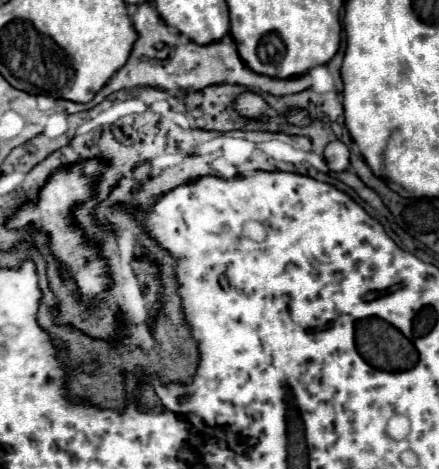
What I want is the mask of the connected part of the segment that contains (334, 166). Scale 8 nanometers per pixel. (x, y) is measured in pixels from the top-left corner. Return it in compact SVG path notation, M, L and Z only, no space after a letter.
M330 142L324 150L326 164L332 172L344 172L348 168L348 148L342 142Z

